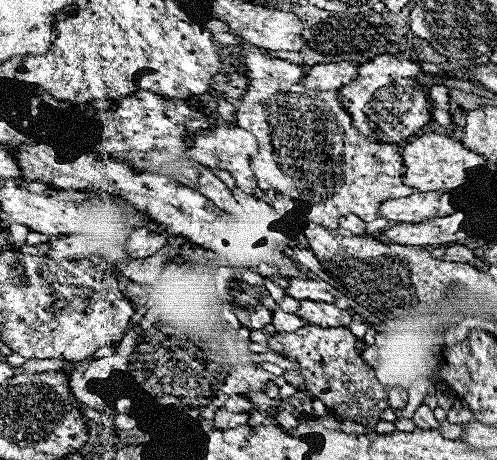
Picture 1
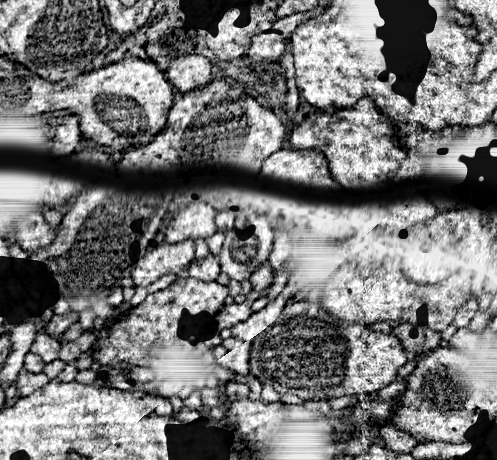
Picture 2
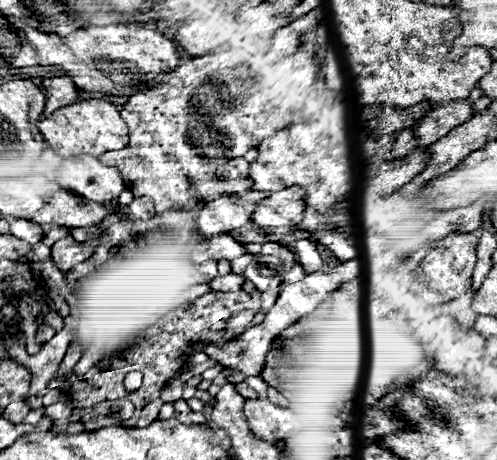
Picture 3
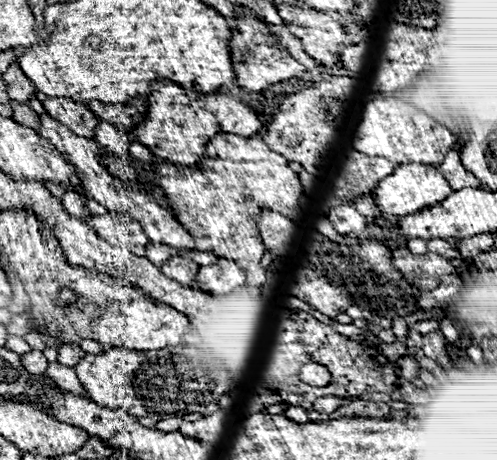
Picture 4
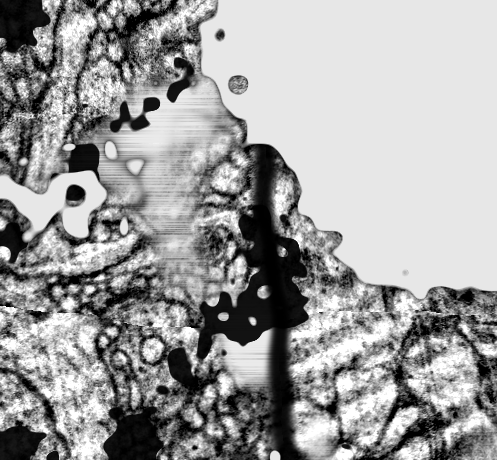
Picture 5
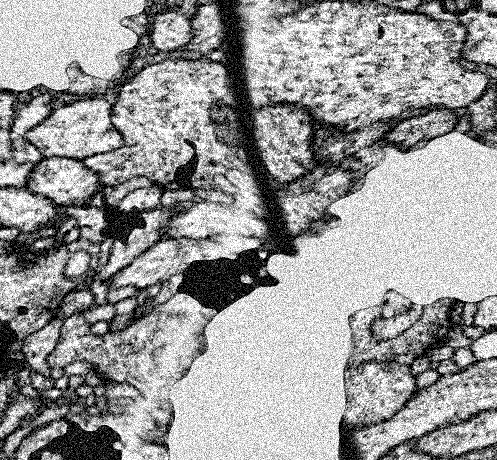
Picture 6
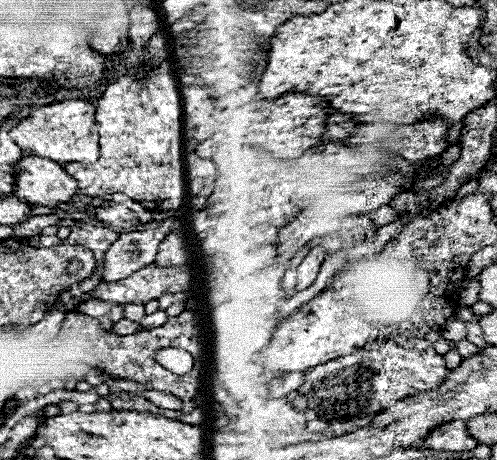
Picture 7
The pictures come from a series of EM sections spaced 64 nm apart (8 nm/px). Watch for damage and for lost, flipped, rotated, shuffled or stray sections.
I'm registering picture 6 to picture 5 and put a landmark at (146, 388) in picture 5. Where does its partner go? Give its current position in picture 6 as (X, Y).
(129, 378)

